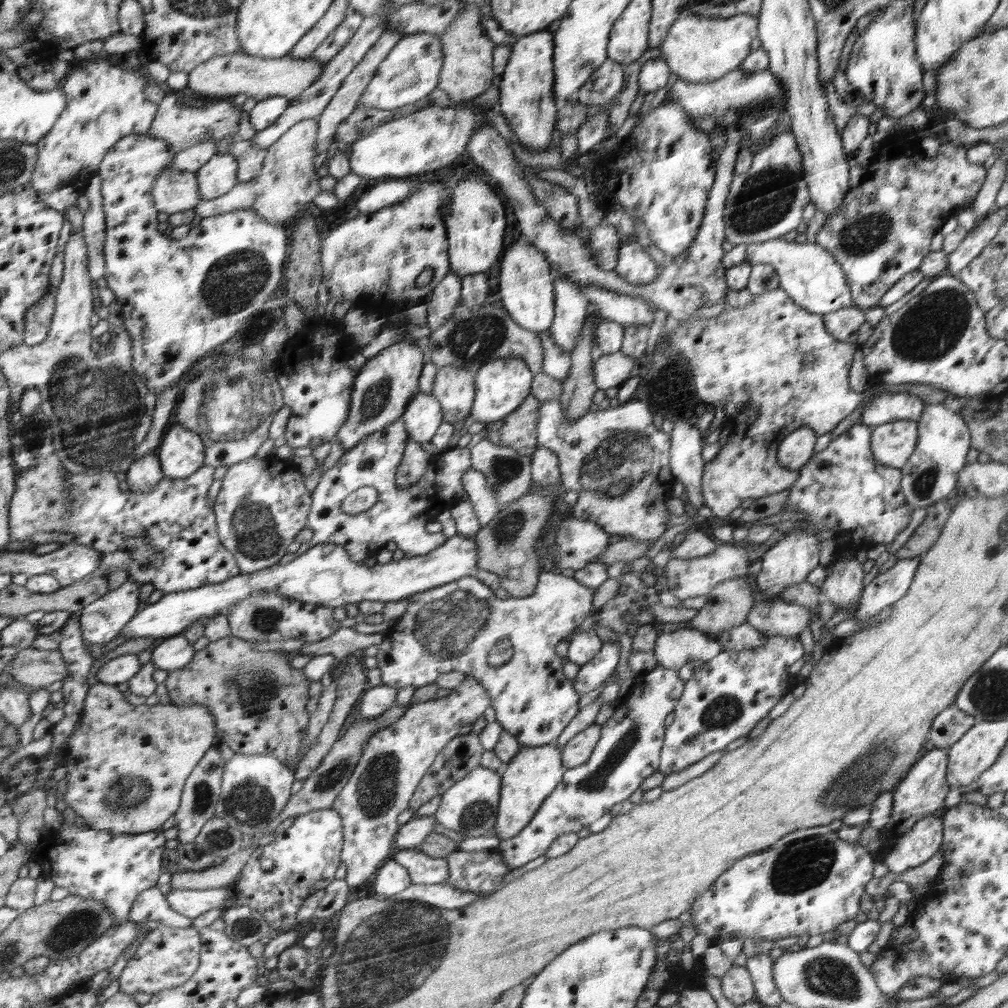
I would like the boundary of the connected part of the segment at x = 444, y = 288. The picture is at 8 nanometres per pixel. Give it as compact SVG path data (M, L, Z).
M450 272L442 280L433 292L426 299L427 302L427 327L434 333L441 328L442 324L448 319L461 300L461 277L454 272Z

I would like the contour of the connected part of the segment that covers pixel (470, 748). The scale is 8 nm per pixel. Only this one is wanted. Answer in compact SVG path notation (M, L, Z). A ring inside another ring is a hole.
M472 732L458 735L446 744L414 792L411 804L414 813L434 796L443 795L454 783L464 779L470 771L480 766L484 752L480 736Z

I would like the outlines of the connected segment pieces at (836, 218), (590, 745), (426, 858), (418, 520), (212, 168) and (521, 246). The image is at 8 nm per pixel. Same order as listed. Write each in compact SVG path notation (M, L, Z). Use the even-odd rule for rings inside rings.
M909 127L906 131L896 130L896 134L880 142L882 154L886 158L855 158L863 171L861 182L846 194L840 207L827 216L824 226L815 238L815 243L822 245L822 248L839 262L840 268L846 274L852 302L865 311L880 304L882 296L885 296L885 292L898 283L898 280L909 272L918 270L926 255L930 254L932 237L950 217L955 216L955 210L972 206L982 184L988 178L988 170L983 163L968 162L967 148L964 145L952 141L945 144L942 142L936 156L929 157L921 147L922 139L914 128ZM894 144L902 146L904 150L894 148ZM902 156L914 162L898 164Z
M592 723L588 728L572 737L561 750L561 760L566 770L584 764L593 754L601 738L601 725Z
M415 848L399 850L392 859L409 869L414 884L440 884L449 879L445 857L433 857Z
M400 418L384 430L366 436L366 439L360 440L356 447L346 450L335 466L321 474L312 493L312 514L309 515L308 522L308 527L313 529L312 539L302 543L298 552L284 555L279 564L282 566L288 564L304 554L306 550L322 543L334 543L344 547L350 559L360 564L370 557L377 558L387 549L398 548L404 551L405 557L418 557L444 545L447 540L446 536L441 532L430 534L430 524L434 524L434 521L438 520L440 512L452 512L452 508L462 502L460 498L465 493L464 487L462 487L462 476L473 468L472 452L467 447L447 448L433 458L424 478L418 479L418 483L410 484L410 487L398 487L397 469L404 459L405 448L410 440L414 441L410 433L406 432L405 421ZM362 487L374 487L377 490L378 500L376 503L360 514L342 511L341 506L344 504L344 500Z
M217 153L208 164L198 172L201 180L201 192L205 200L215 200L239 187L238 164L234 154Z
M521 239L506 248L502 256L499 276L499 296L510 318L521 328L536 332L550 331L554 320L554 278L550 276L550 263L546 262L544 253Z

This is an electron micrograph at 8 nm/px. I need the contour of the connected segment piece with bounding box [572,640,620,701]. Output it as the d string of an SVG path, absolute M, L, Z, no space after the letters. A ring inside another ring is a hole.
M620 641L602 642L600 651L581 666L578 676L572 680L578 695L586 701L596 695L612 675L620 660Z

